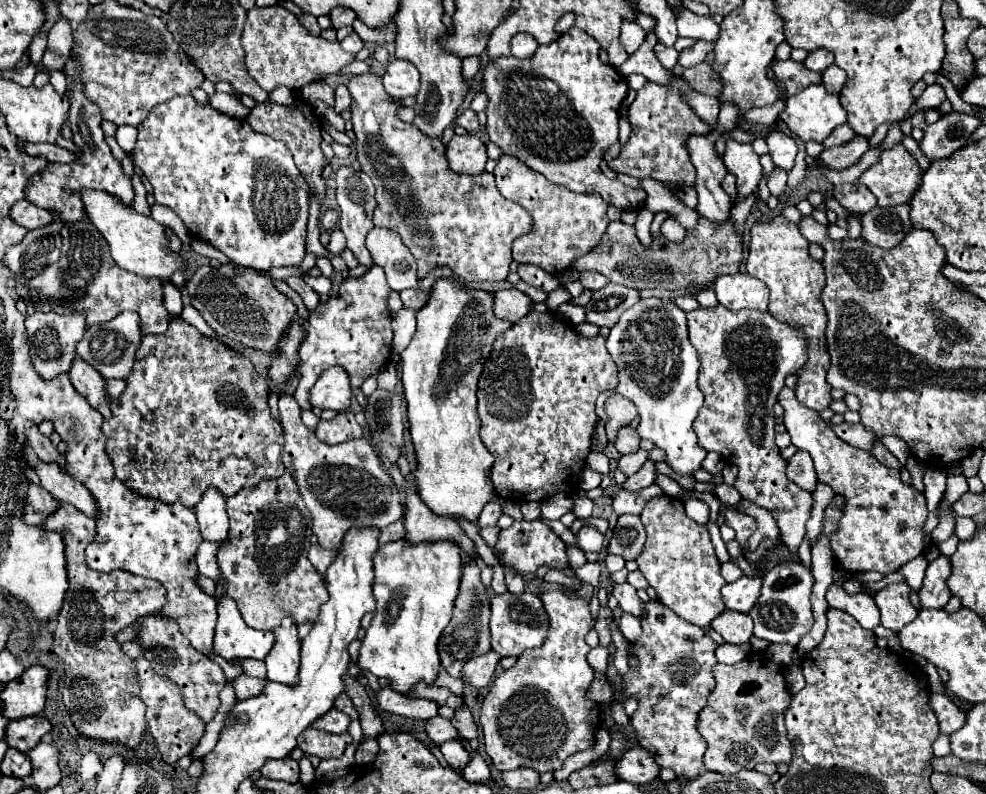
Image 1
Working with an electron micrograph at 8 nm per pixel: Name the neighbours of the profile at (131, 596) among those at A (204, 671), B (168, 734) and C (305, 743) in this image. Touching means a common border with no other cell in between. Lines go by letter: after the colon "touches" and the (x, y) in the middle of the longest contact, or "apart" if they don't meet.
A: touches (147, 613)
B: touches (139, 697)
C: apart

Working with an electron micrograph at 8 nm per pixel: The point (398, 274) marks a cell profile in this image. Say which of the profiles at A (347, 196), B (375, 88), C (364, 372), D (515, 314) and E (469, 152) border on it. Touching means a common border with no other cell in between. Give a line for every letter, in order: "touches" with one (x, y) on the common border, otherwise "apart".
A: touches (367, 248)
B: touches (405, 247)
C: touches (384, 275)
D: apart
E: apart

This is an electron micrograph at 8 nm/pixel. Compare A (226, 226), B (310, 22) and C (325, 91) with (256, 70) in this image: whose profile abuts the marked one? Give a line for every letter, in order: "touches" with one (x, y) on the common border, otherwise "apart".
A: apart
B: touches (306, 27)
C: touches (310, 83)

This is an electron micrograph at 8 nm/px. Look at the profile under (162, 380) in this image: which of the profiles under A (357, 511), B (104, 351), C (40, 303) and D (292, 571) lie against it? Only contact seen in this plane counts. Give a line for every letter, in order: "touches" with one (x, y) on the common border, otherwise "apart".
A: touches (283, 446)
B: touches (135, 357)
C: touches (159, 333)
D: touches (256, 485)

